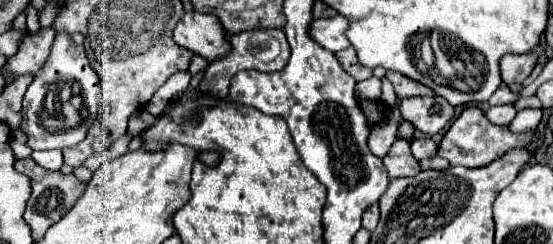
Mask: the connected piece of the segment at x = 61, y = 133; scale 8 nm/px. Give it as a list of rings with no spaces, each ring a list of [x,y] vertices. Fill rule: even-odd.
[[[67,32],[55,34],[55,42],[53,42],[53,48],[51,48],[47,62],[35,74],[33,84],[27,88],[27,92],[23,96],[21,114],[23,114],[21,130],[29,136],[29,146],[33,150],[51,150],[51,148],[63,150],[63,148],[75,146],[81,140],[85,140],[87,130],[97,120],[97,114],[99,114],[99,78],[95,76],[95,72],[89,66],[85,48],[77,46]],[[73,82],[77,82],[77,86],[81,88],[81,100],[83,100],[83,106],[79,108],[81,122],[75,126],[71,126],[67,122],[67,118],[63,114],[63,102],[59,100],[59,92],[61,92],[63,84],[73,84]]]

